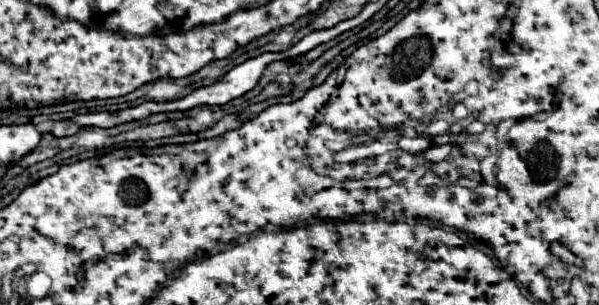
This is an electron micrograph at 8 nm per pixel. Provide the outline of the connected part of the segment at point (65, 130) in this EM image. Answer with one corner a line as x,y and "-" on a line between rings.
62,120
62,122
56,122
54,128
52,128
52,134
54,136
72,136
78,132
78,126
72,122
72,120

